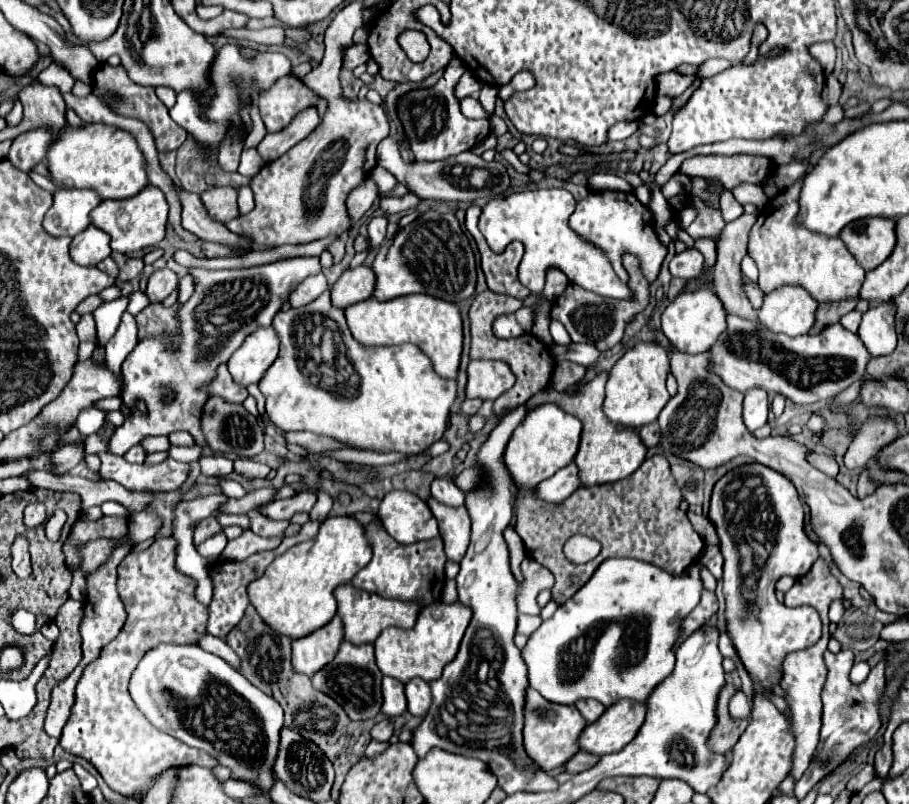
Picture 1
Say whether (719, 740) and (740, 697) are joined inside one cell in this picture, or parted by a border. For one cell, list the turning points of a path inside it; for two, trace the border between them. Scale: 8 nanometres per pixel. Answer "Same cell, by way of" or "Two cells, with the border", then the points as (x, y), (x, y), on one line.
Two cells, with the border (737, 690), (734, 696), (732, 696), (732, 699), (729, 703), (730, 716), (733, 716), (734, 718), (749, 719)

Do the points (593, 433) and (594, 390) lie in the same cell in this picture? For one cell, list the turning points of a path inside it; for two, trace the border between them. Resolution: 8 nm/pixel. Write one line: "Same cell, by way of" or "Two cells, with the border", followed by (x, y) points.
Same cell, by way of (590, 411)

